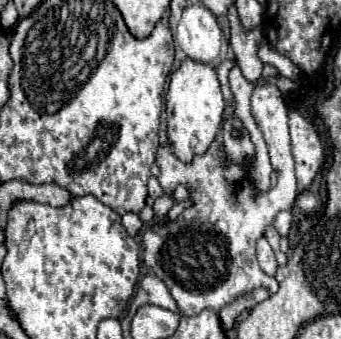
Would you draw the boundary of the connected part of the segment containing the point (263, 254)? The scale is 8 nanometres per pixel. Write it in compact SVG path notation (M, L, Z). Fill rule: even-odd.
M264 237L258 241L256 249L258 249L258 263L260 263L262 271L264 271L266 275L274 275L276 269L278 269L278 263L276 263L276 257L274 257L272 247L268 245L268 241L266 241Z

